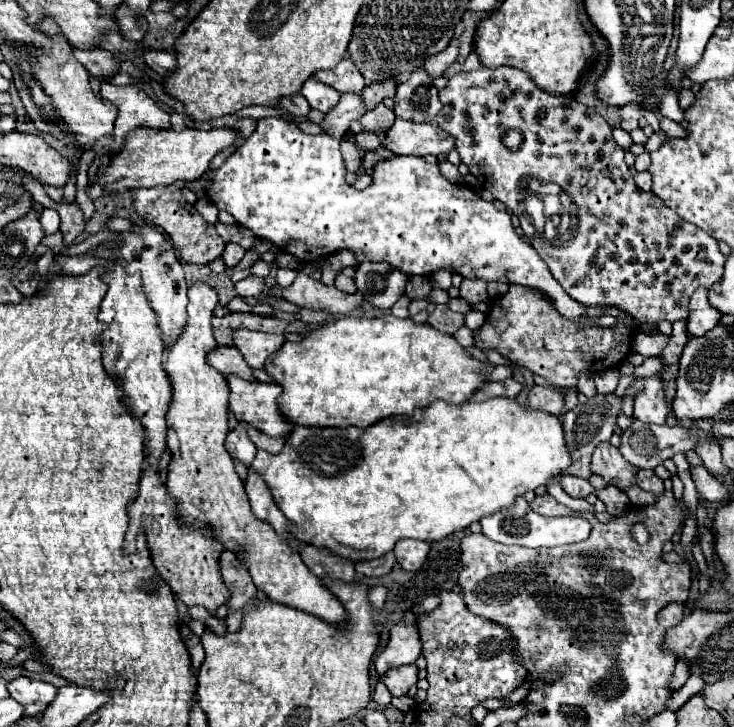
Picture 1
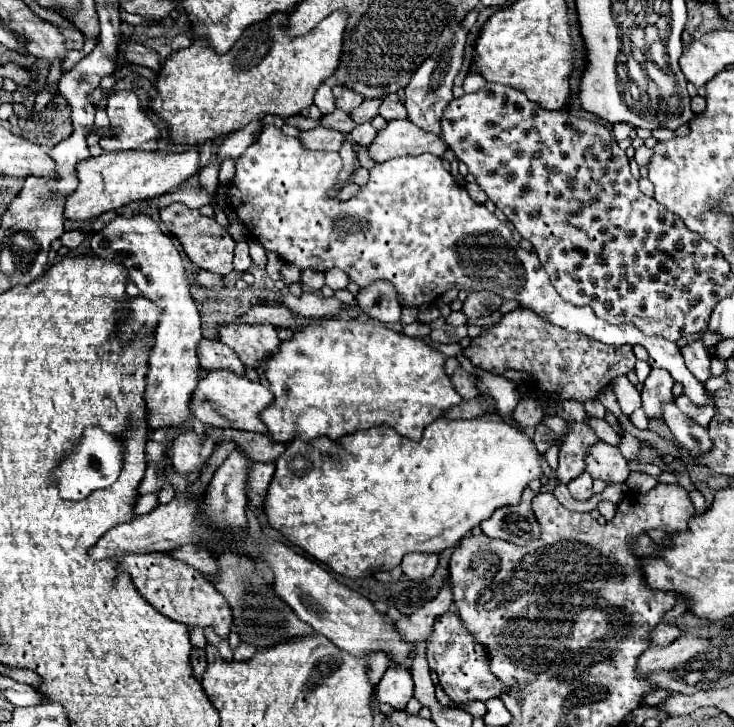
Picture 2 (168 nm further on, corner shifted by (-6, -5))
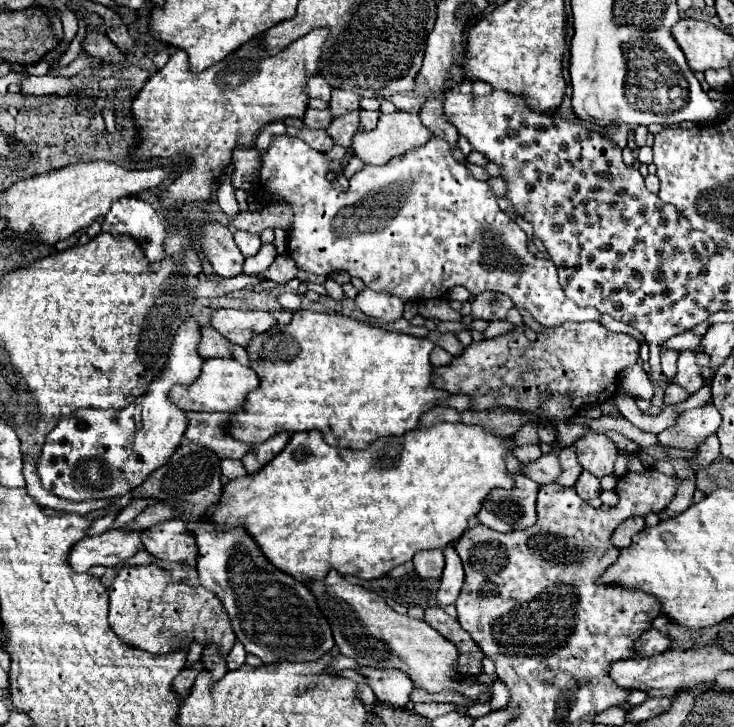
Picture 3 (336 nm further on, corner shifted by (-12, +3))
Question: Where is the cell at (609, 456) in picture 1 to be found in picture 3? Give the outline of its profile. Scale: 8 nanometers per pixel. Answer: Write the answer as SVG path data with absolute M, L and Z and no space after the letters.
M586 431L582 437L578 437L572 443L572 449L576 451L576 459L584 471L596 477L604 477L614 471L614 461L618 457L618 451L606 435Z

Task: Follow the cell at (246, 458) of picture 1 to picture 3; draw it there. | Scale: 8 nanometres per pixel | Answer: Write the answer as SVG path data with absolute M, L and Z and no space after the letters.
M202 519L196 523L194 535L198 543L196 567L200 583L222 601L236 639L248 653L260 657L262 663L268 665L280 661L316 661L332 651L332 631L318 609L312 591L304 583L278 571L242 527L222 533L212 527L208 519Z

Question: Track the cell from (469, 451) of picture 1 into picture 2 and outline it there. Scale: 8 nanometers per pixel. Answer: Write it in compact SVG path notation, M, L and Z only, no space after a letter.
M484 413L476 419L436 419L432 421L426 429L420 441L406 439L398 435L392 427L374 427L368 431L356 431L352 435L344 435L340 441L332 441L328 437L312 439L312 441L302 441L294 439L288 443L288 455L280 455L276 461L276 473L272 479L272 485L268 489L268 497L264 503L266 517L272 527L280 529L294 545L304 549L310 557L326 563L332 571L346 575L346 577L364 577L364 575L374 575L376 571L390 571L396 565L400 565L402 555L410 551L422 551L422 553L440 553L444 549L450 549L458 545L458 541L472 531L472 527L480 525L484 519L488 519L498 507L506 505L518 505L522 491L530 485L534 479L542 479L542 465L540 465L540 455L534 445L534 441L520 429L512 427L506 423L500 415L496 413Z

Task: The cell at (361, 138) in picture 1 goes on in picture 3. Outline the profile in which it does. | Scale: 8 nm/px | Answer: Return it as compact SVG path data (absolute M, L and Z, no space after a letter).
M360 109L360 125L362 125L364 129L368 129L368 131L370 131L372 127L376 127L378 117L380 117L378 111L362 111L362 109Z

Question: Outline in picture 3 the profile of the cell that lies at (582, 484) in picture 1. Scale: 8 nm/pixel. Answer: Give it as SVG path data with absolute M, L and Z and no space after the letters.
M584 471L584 473L578 477L574 489L576 489L576 493L578 493L584 501L590 501L590 499L594 499L594 497L600 497L600 493L602 493L600 479L594 477L594 475L588 473L588 471Z

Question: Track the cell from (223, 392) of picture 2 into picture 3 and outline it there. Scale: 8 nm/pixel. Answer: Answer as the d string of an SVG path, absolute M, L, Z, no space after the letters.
M212 357L202 363L200 375L192 385L176 385L168 393L168 397L180 407L182 411L226 411L232 413L236 409L242 409L246 393L258 387L258 375L250 367L240 365L234 359L222 359Z

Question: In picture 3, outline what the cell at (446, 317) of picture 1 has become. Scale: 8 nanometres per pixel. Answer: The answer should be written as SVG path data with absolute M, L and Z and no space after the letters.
M430 333L428 335L428 339L432 339L434 341L434 345L438 345L438 347L442 347L444 351L448 351L450 355L460 355L462 353L462 345L460 345L460 341L456 339L456 335L454 333Z

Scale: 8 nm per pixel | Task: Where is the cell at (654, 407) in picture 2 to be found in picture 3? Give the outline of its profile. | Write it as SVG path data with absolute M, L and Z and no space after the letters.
M666 349L666 351L662 351L662 355L660 355L660 359L662 359L662 373L664 373L668 379L674 379L674 375L676 375L678 355L680 355L680 351L672 351L672 349Z

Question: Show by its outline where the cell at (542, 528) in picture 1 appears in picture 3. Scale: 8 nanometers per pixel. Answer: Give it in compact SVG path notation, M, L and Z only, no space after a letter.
M514 473L512 477L516 479L514 487L496 487L496 491L490 491L484 497L480 513L476 515L482 525L502 533L512 529L528 529L536 523L538 483L520 473Z

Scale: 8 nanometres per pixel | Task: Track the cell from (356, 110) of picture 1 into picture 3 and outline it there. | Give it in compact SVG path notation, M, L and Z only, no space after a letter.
M288 127L286 129L288 135L292 137L298 137L302 141L306 141L312 149L320 151L320 153L326 153L328 149L332 149L334 141L328 137L328 133L324 129L308 129L308 127L302 127L302 129L294 129L294 127Z

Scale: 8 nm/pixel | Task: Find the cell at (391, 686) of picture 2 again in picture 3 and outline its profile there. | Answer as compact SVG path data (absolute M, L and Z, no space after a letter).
M358 667L358 673L368 679L368 685L378 701L392 703L394 707L406 707L408 695L414 689L408 675L400 671L380 671L372 667Z

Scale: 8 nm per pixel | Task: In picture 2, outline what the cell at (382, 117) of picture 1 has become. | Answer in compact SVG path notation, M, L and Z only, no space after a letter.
M336 109L334 113L330 113L330 115L324 115L324 117L322 117L322 125L324 125L324 127L338 129L338 131L342 131L342 133L350 133L350 131L356 127L356 121L352 121L348 113L344 113L344 111L338 111L338 109Z

